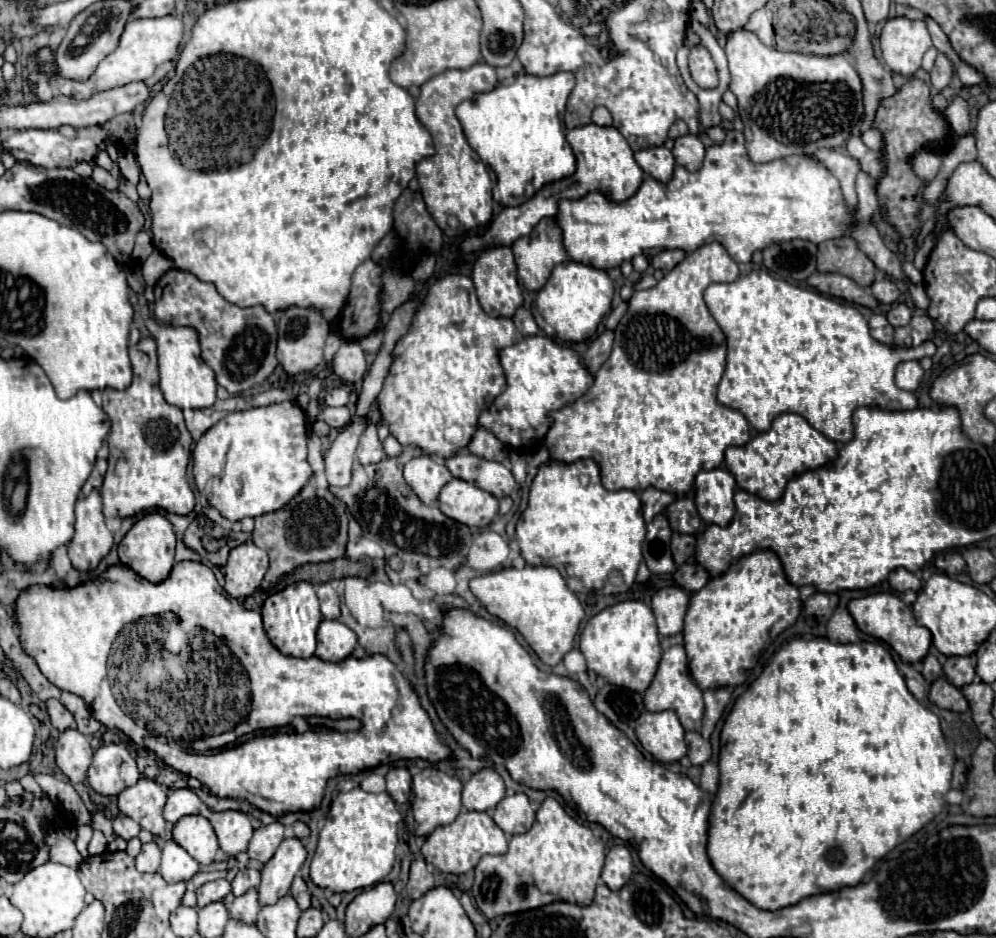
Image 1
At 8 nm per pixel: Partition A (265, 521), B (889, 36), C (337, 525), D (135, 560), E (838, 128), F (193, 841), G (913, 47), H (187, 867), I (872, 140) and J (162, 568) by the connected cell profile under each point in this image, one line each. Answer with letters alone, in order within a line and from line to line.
A C
B G
D J
E
F
H
I

